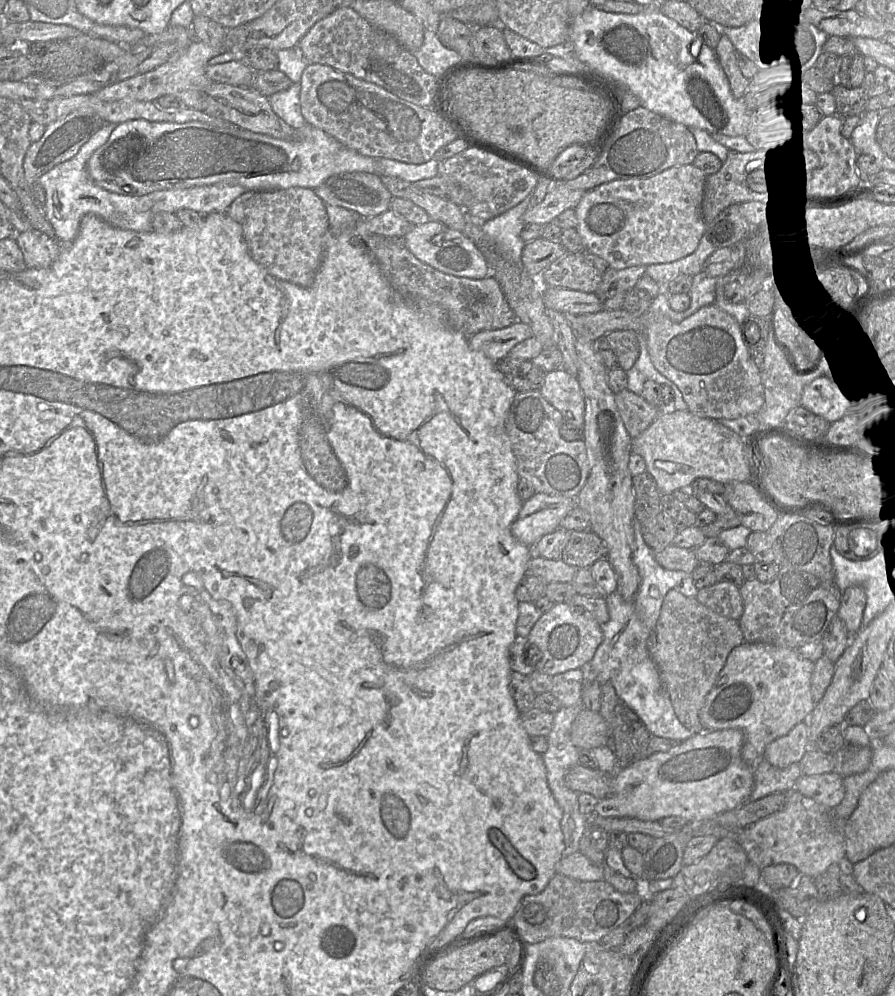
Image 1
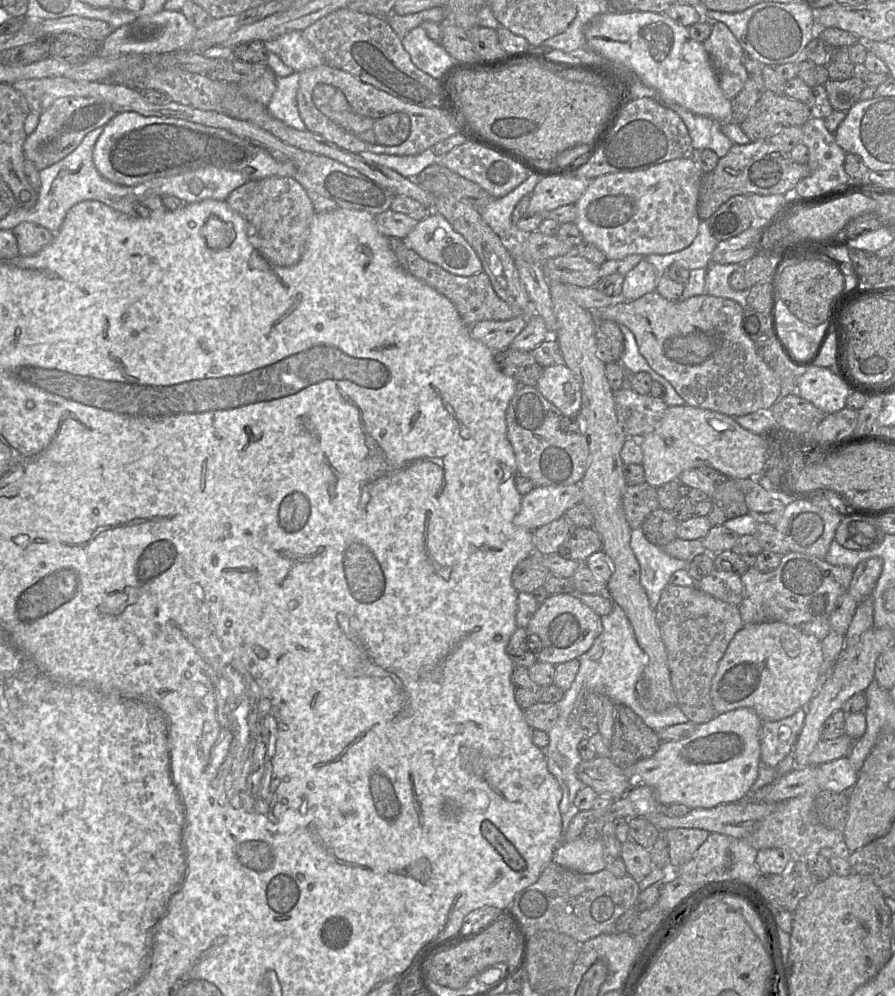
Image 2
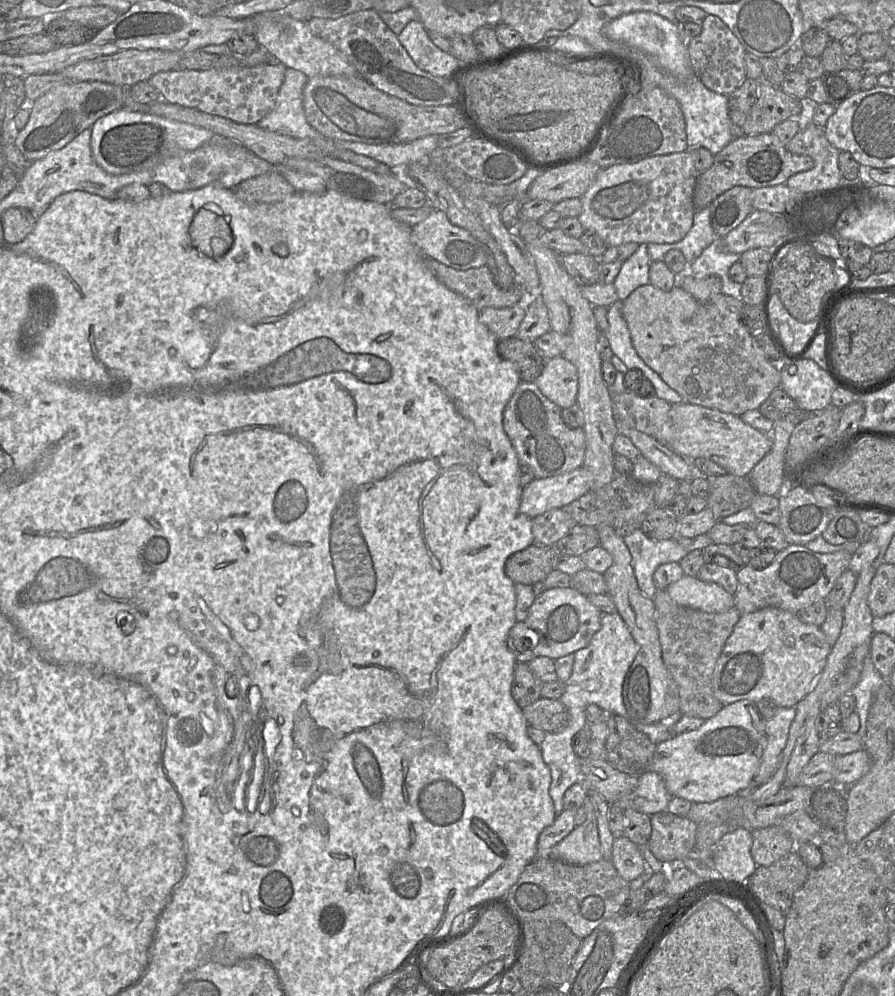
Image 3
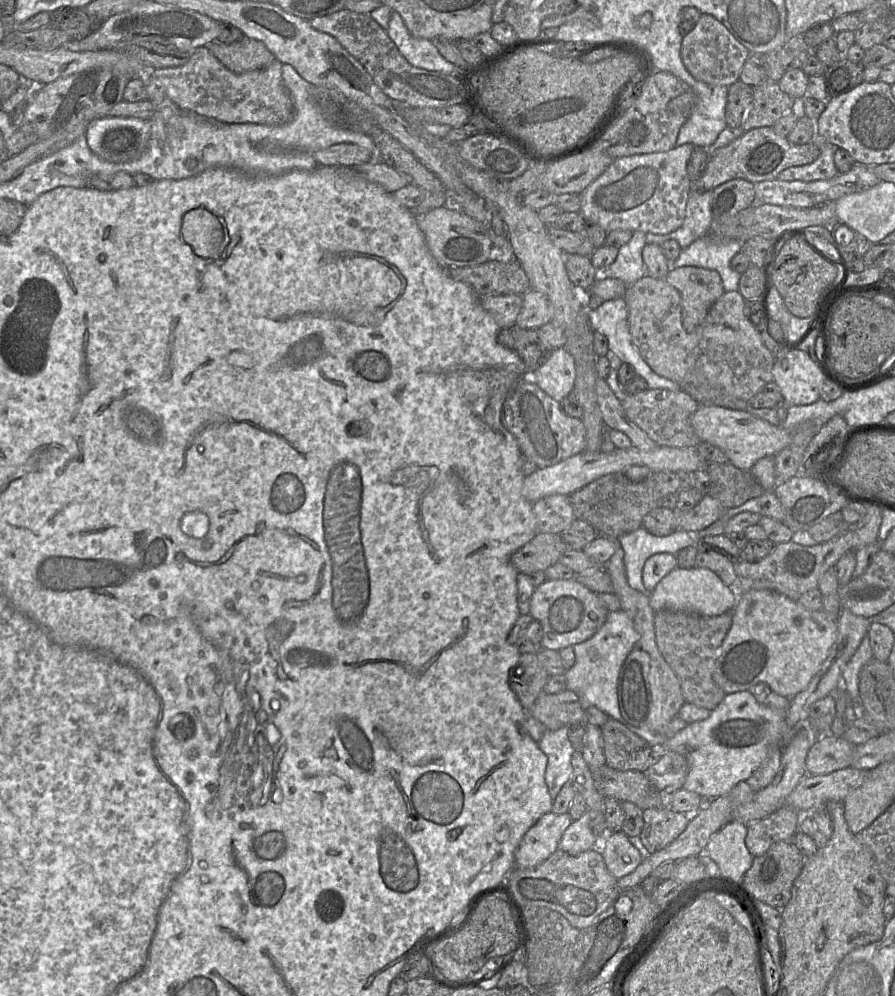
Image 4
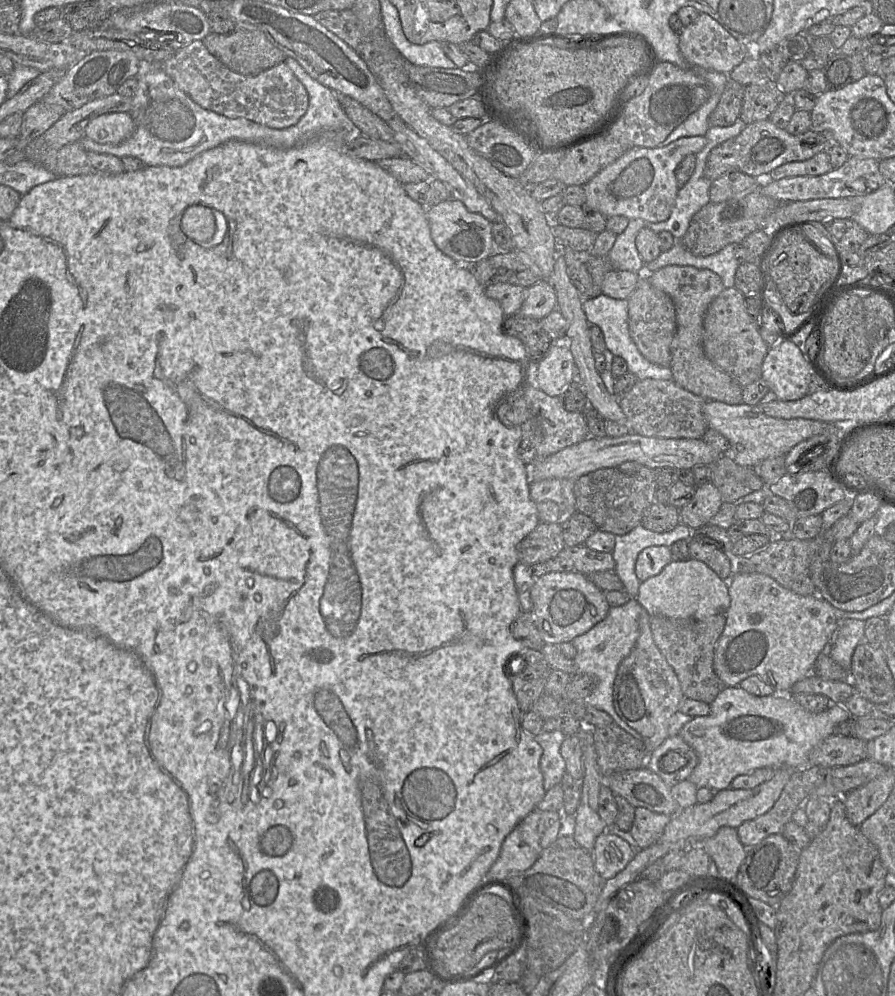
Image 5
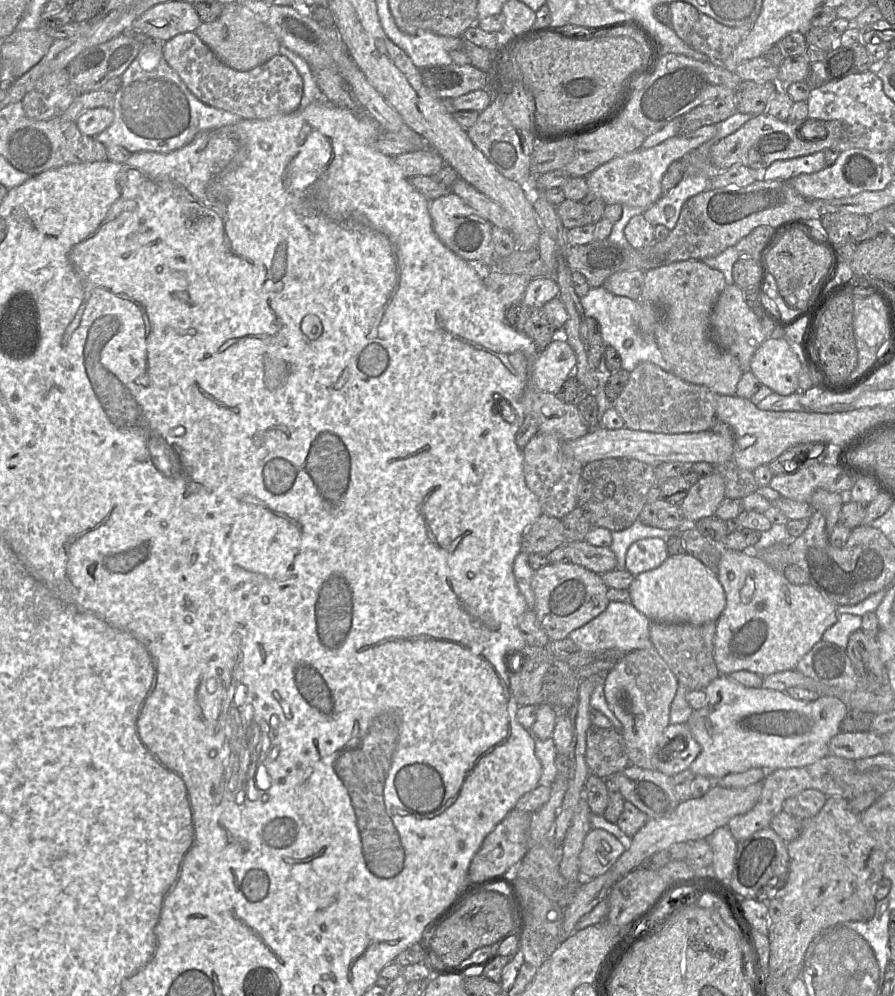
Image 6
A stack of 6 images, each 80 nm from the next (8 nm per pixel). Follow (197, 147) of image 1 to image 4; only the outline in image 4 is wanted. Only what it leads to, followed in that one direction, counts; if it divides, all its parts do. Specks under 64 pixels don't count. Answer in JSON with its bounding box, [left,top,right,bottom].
[84,115,150,162]

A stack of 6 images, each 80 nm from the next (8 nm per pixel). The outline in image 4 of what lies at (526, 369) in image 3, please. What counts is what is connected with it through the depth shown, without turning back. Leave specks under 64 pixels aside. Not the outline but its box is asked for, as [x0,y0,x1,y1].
[497,324,548,373]

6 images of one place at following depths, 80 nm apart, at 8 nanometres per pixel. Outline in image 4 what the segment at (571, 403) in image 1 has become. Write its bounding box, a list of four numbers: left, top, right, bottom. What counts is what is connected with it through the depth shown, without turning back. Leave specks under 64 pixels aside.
[531,348,576,402]

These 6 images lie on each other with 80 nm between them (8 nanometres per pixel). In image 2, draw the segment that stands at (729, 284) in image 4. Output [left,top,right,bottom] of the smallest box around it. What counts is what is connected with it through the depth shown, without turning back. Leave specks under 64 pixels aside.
[706,262,748,307]

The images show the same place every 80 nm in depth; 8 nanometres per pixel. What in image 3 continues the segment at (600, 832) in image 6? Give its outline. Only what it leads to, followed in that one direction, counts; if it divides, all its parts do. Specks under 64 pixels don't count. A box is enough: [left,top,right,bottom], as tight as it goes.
[610,836,646,882]

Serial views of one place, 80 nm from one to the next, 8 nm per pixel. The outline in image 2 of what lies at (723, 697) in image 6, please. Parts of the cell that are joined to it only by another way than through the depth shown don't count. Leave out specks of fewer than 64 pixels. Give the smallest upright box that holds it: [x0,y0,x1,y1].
[622,708,762,809]

